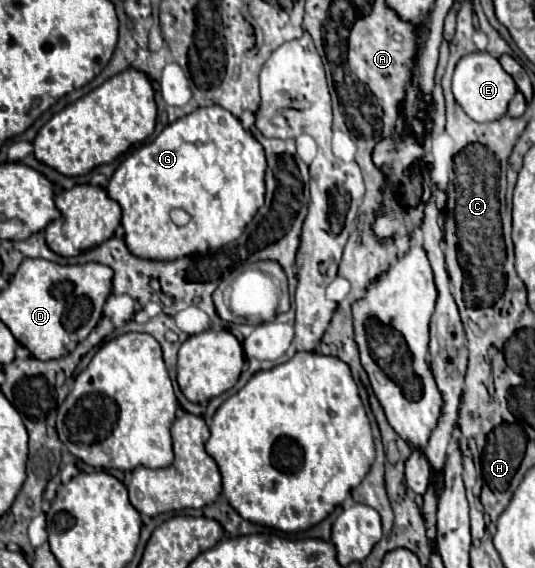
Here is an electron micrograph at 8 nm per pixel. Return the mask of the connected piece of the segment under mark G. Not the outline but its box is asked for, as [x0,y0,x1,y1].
[107,106,265,262]

